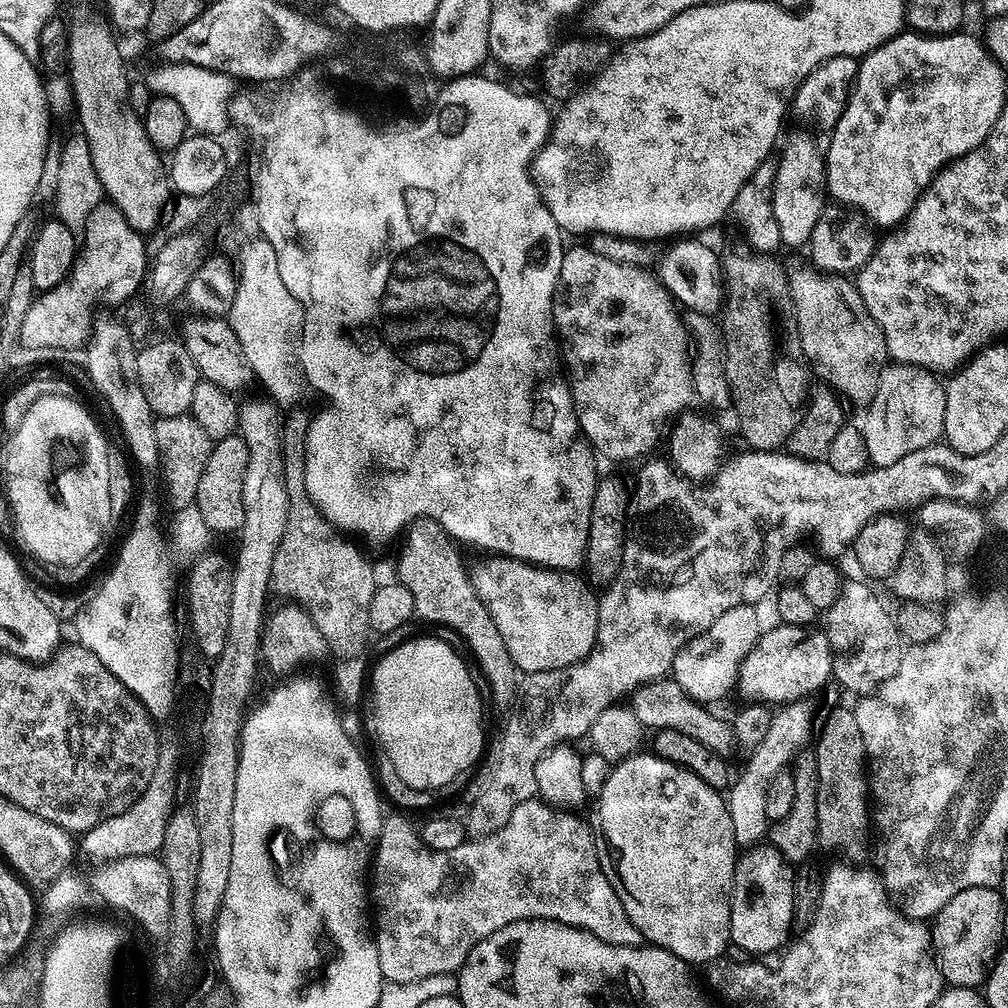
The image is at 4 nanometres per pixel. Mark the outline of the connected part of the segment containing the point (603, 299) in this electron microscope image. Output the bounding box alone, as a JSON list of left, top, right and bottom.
[552,246,693,461]

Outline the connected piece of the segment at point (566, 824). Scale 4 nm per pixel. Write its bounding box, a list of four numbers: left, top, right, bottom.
[370,798,641,984]

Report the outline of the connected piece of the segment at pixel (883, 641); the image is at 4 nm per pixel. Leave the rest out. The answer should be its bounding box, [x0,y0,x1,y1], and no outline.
[822,580,906,694]

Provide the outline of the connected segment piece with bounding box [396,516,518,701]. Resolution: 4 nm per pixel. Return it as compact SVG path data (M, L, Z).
M419 516L417 520L413 520L411 524L408 525L406 531L403 533L402 541L404 540L404 545L400 548L400 561L396 564L396 572L398 575L399 583L402 583L406 586L406 590L410 590L410 594L414 594L414 606L416 607L416 616L419 619L429 620L432 624L445 624L446 627L449 628L452 632L457 632L458 635L461 636L462 639L468 643L468 648L472 651L472 656L476 659L475 667L478 669L480 667L479 675L482 677L484 675L484 680L488 683L488 688L493 692L496 696L501 696L502 699L511 701L513 697L515 697L516 689L518 687L518 669L516 663L512 661L510 658L510 650L506 650L506 642L502 642L502 634L498 634L498 626L494 626L494 618L490 618L490 614L488 613L488 607L481 602L478 598L478 594L474 590L474 586L472 585L472 578L469 572L469 569L464 568L464 560L460 557L461 549L458 547L457 541L453 540L451 536L448 535L448 531L443 528L441 524L438 522L434 522L434 518L426 518L425 516Z

